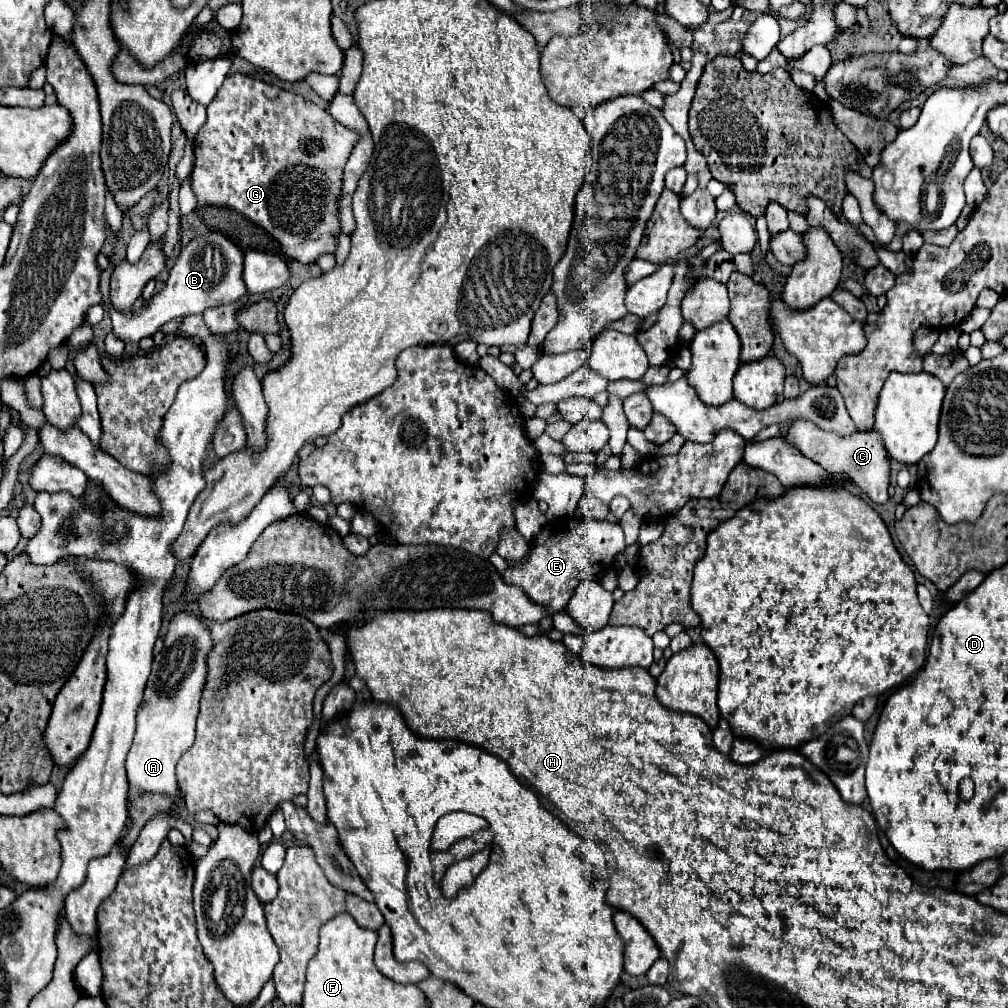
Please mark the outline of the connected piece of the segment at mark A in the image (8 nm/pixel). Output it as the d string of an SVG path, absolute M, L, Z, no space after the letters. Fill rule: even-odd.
M179 612L171 618L163 640L163 650L153 660L145 698L137 712L137 732L127 754L129 800L141 796L143 792L167 794L173 796L175 802L181 798L175 766L195 738L195 720L199 714L203 684L207 680L207 656L211 648L211 632L201 616Z

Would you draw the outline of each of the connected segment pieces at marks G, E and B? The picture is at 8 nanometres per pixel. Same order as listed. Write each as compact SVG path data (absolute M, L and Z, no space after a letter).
M231 74L225 78L223 86L219 88L217 96L211 100L211 104L207 106L207 122L203 124L203 128L197 132L195 136L195 168L193 168L193 192L197 196L197 210L205 208L205 206L229 206L235 208L237 212L241 212L243 216L247 216L253 224L261 226L273 240L277 240L281 244L281 252L301 264L311 264L317 262L319 256L323 254L335 254L337 252L337 234L341 232L341 224L339 224L339 198L341 198L341 186L343 186L343 168L347 164L347 158L353 150L353 144L357 144L359 134L343 124L339 124L337 120L331 118L331 114L323 108L319 108L317 104L305 100L299 94L287 92L279 86L273 84L265 84L263 80L245 76L245 74Z
M583 516L561 518L549 522L543 532L551 534L537 534L535 548L523 566L507 568L503 578L507 584L519 586L525 590L527 598L543 608L549 608L551 614L563 610L573 596L573 590L579 582L599 578L605 570L613 568L615 556L625 550L625 536L619 524L611 524L609 520L597 522L587 520Z
M213 230L207 234L195 236L187 246L183 246L177 262L169 272L169 280L165 288L153 296L149 302L141 306L139 312L123 314L111 308L109 292L103 290L103 306L109 310L113 320L113 334L123 342L139 342L145 336L153 336L165 322L189 316L189 314L203 314L207 308L223 306L229 302L239 300L247 292L243 284L243 250L231 242L225 234Z

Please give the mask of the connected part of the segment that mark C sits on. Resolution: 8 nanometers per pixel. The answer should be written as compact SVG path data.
M795 420L785 428L781 436L787 440L787 444L803 452L803 456L817 462L825 470L843 474L875 504L885 504L889 500L889 458L887 458L887 450L883 448L883 440L879 440L879 434L875 430L855 432L851 436L839 436L839 434L823 432L809 420Z

